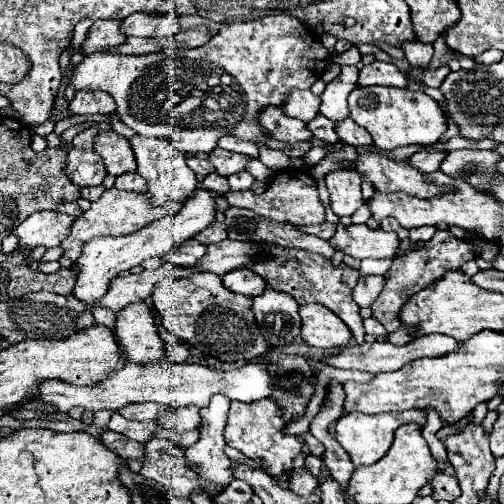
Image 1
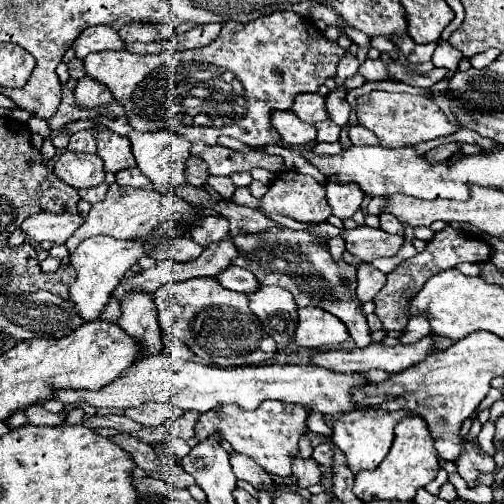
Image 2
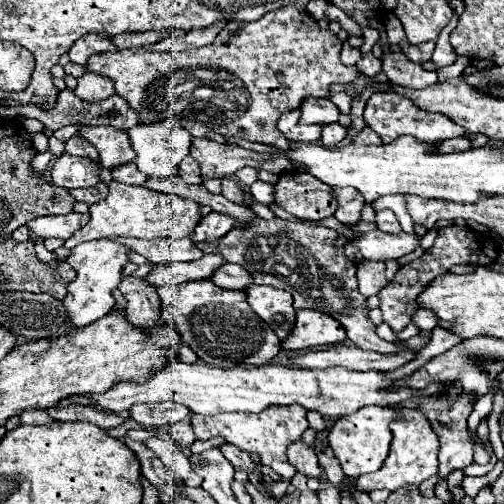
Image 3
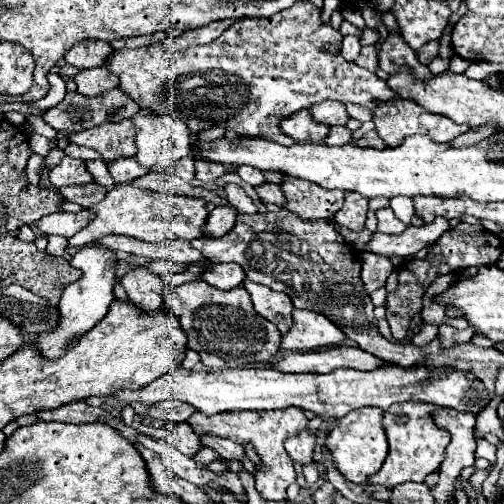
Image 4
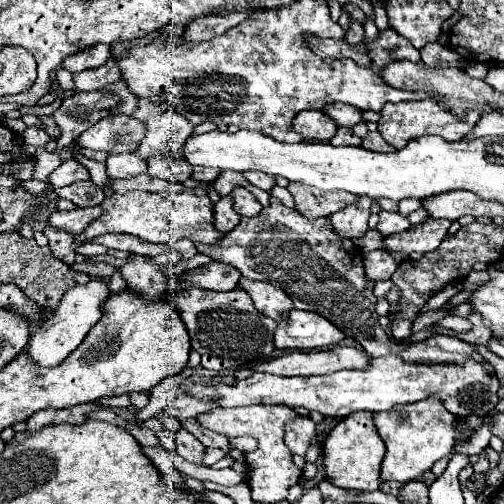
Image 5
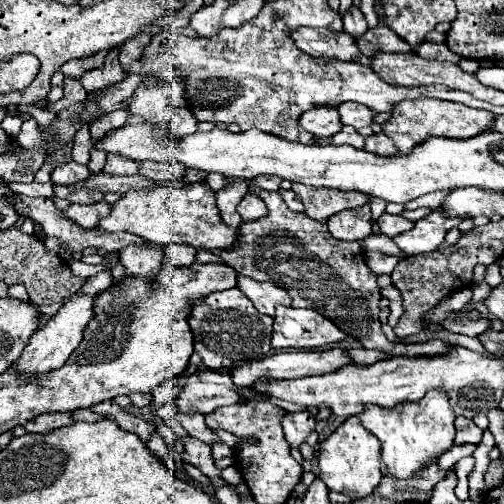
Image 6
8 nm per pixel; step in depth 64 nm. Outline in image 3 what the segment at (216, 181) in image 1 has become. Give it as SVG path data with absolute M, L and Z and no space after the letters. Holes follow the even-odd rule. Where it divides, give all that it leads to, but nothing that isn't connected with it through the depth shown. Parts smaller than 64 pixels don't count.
M224 178L220 186L222 186L222 194L224 194L228 200L232 200L232 202L236 202L236 204L244 204L242 188L240 188L232 178Z

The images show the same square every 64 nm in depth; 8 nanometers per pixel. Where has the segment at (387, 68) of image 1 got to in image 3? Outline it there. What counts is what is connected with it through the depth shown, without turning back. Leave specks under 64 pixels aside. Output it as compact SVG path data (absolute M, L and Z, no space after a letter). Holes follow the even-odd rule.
M370 52L366 54L366 56L362 56L360 58L360 62L356 64L358 68L360 68L360 72L364 72L366 76L378 76L380 72L382 72L382 60L378 60L378 58L374 58Z

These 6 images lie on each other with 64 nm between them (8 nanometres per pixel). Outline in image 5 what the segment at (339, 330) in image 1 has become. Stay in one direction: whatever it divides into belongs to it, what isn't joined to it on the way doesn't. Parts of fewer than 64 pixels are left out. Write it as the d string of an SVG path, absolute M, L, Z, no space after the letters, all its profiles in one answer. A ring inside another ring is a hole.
M292 310L288 320L278 324L276 348L280 350L310 350L338 344L344 334L316 312Z

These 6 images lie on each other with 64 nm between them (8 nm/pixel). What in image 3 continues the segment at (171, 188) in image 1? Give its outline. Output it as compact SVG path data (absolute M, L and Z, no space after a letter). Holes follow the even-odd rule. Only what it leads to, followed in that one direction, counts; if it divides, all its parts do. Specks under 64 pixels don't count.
M164 120L164 122L156 122L156 124L148 124L148 126L138 124L128 134L132 140L132 148L136 152L134 162L136 162L138 170L146 176L158 176L162 180L172 178L178 174L178 166L180 166L182 158L190 154L192 136L188 136L188 132L184 128L180 128L180 124L176 120Z

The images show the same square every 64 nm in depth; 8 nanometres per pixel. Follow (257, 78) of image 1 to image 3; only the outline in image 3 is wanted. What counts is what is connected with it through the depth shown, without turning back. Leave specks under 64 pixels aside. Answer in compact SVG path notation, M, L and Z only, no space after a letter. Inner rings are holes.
M292 6L264 14L256 22L228 22L210 46L186 52L148 52L140 48L102 52L88 60L88 70L106 76L114 82L116 94L122 96L138 114L140 124L154 124L166 118L176 118L194 138L206 138L210 132L222 136L238 136L250 142L274 144L288 150L288 140L276 128L278 118L300 106L306 96L328 96L328 86L334 82L352 82L360 72L340 62L340 40L330 30L322 30L306 12Z

